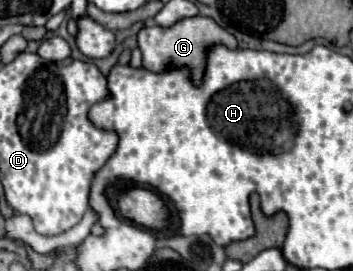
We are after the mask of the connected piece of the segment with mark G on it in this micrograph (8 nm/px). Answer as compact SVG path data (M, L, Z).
M204 16L184 18L170 28L148 24L138 34L138 46L140 46L140 52L142 52L142 66L146 70L168 72L172 68L188 68L194 86L198 86L200 80L202 80L202 74L204 74L204 68L206 68L208 48L216 46L216 44L222 44L226 48L238 48L236 38L230 32L222 30L212 18L204 18Z

